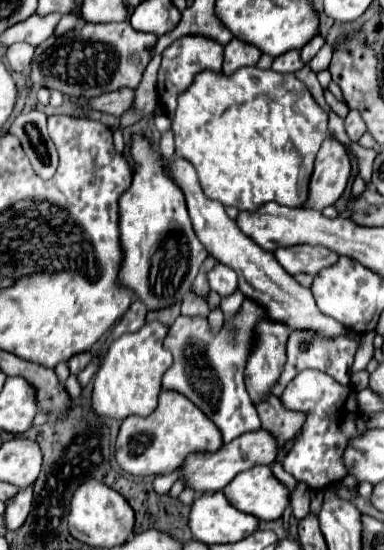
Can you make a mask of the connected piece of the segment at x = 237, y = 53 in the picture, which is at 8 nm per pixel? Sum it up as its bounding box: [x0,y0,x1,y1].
[223,37,261,75]

